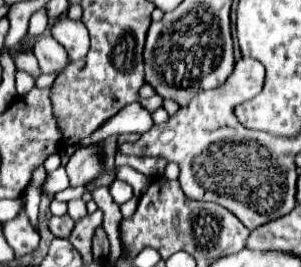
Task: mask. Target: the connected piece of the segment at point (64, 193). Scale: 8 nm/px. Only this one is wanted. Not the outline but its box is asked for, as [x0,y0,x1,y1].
[55,186,85,202]

